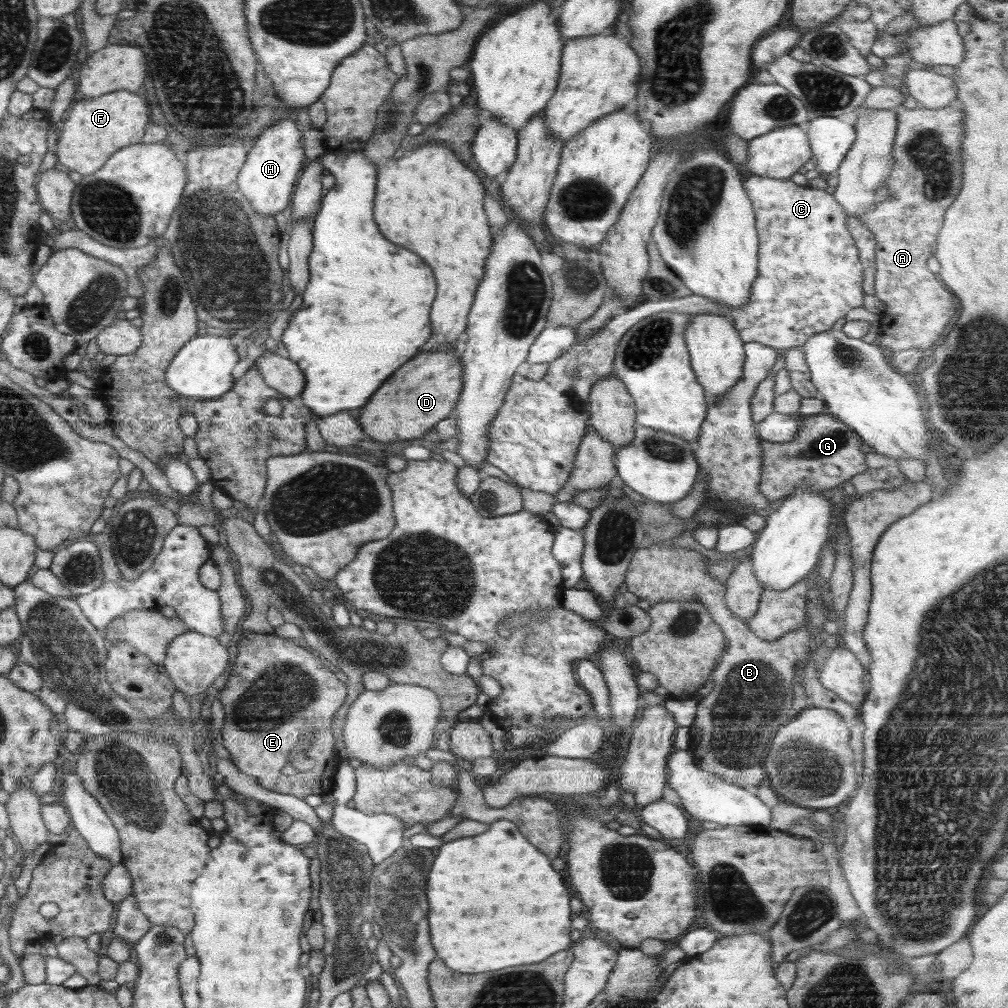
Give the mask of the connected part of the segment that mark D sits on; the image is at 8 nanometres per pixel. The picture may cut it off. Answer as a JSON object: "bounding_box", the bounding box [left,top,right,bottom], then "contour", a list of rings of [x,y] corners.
{"bounding_box":[355,347,462,444],"contour":[[[451,347],[423,352],[400,366],[384,384],[370,396],[360,410],[355,411],[358,424],[366,436],[380,444],[393,444],[422,438],[434,431],[435,424],[450,416],[462,392],[462,366]]]}

